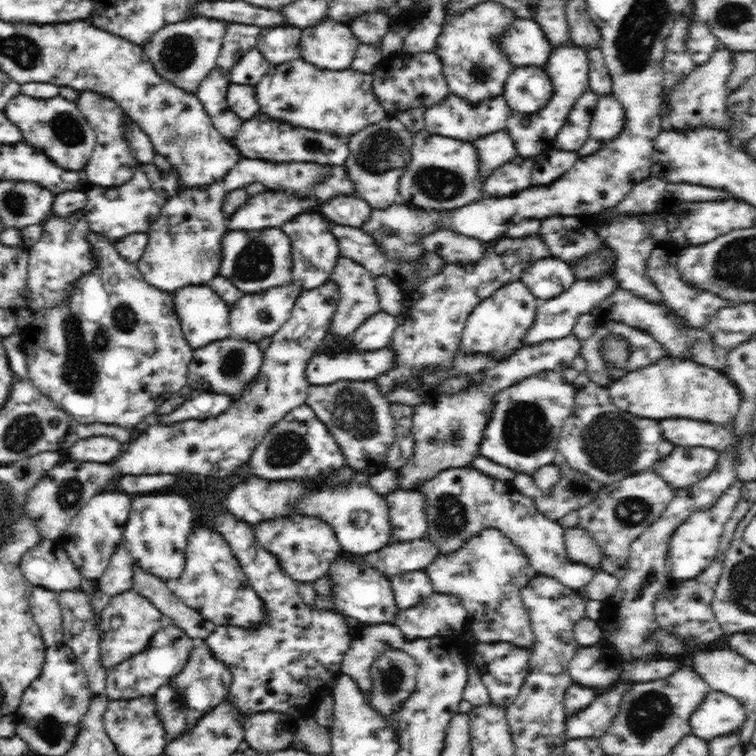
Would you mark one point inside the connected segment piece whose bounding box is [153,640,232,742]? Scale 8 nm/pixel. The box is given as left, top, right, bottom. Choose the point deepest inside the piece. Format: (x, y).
(204, 682)

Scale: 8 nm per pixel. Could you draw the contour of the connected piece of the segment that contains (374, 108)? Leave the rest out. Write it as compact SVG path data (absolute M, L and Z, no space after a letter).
M298 57L272 66L268 74L254 86L254 90L260 112L270 118L278 118L284 122L288 118L290 124L302 128L326 130L331 135L350 137L388 115L376 98L372 82L371 73L358 72L352 68L336 71L318 68Z

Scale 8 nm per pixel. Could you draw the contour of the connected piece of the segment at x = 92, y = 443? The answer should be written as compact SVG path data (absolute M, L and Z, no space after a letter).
M94 436L88 438L88 440L78 440L78 442L74 444L74 448L70 450L70 458L74 458L74 460L80 460L80 462L112 462L112 460L114 460L114 458L116 458L116 456L120 454L120 448L123 448L123 446L125 445L123 442L122 444L120 442L116 442L116 440L121 439L110 438L108 436Z

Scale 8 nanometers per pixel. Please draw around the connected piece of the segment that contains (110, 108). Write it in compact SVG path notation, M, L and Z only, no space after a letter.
M80 91L75 100L80 112L92 125L96 133L96 146L85 166L88 180L92 186L112 188L128 182L139 167L134 152L131 152L130 140L127 140L127 116L123 108L114 100L100 93Z

